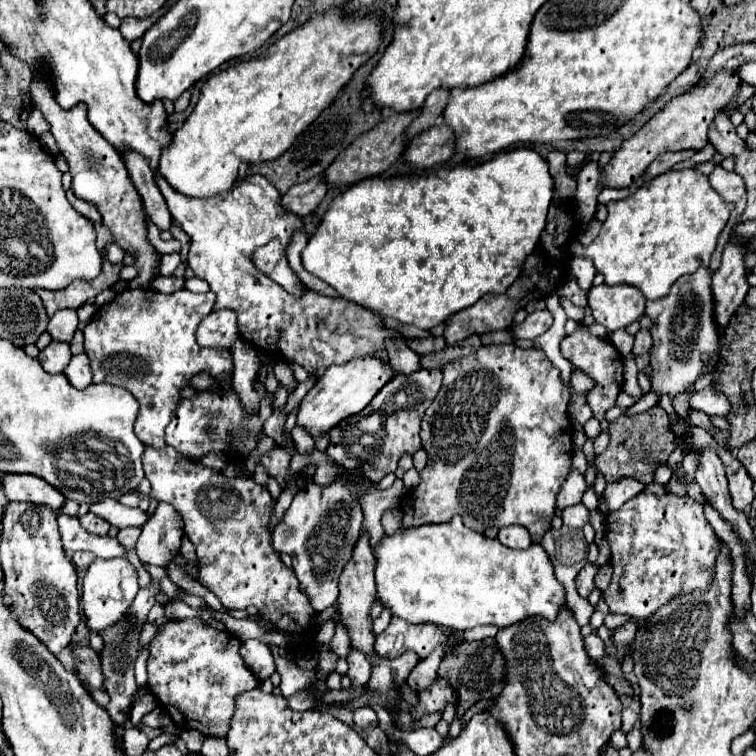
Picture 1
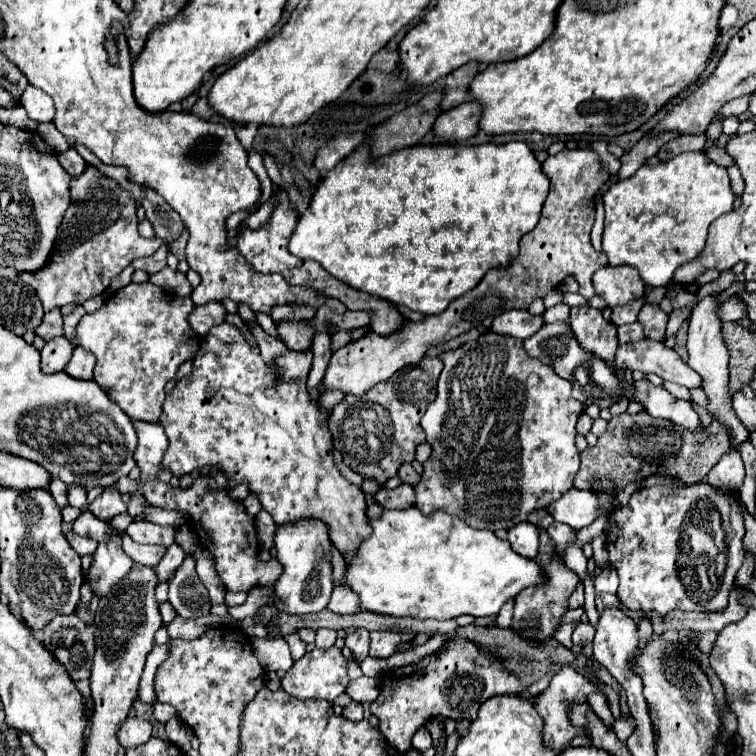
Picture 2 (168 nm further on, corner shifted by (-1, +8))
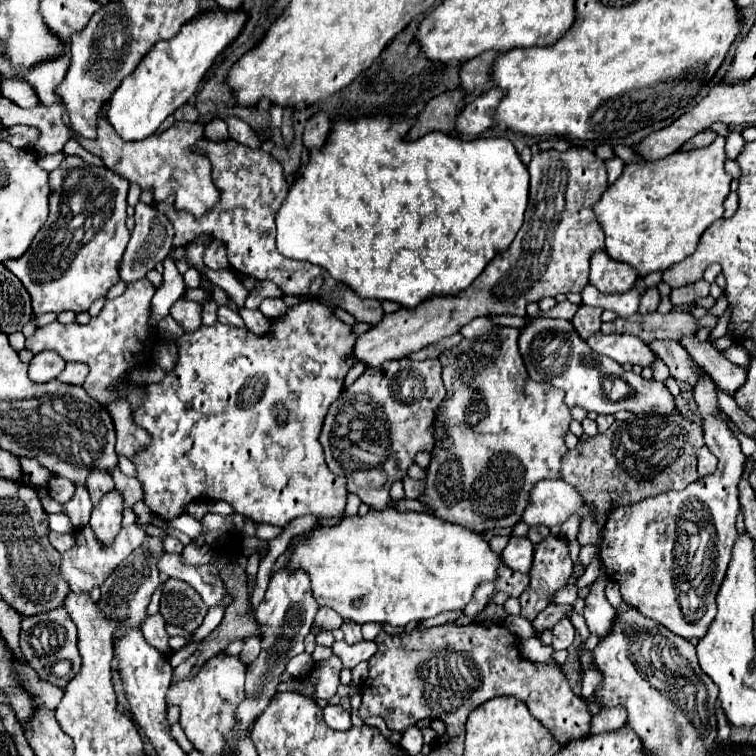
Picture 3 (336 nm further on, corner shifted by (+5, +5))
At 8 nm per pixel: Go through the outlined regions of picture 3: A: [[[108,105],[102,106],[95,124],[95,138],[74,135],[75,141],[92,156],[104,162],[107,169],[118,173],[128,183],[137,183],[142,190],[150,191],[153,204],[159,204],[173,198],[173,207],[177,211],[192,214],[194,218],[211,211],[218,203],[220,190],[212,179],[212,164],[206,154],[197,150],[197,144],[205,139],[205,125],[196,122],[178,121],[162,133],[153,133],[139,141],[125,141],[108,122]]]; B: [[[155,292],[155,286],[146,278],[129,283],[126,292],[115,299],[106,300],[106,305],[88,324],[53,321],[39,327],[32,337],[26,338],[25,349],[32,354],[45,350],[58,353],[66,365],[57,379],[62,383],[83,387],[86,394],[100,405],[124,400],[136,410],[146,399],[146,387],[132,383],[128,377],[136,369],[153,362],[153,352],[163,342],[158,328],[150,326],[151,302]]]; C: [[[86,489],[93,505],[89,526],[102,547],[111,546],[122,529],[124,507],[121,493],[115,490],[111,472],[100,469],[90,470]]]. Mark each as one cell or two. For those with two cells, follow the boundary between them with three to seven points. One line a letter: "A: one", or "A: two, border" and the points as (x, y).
A: one
B: two, border (66, 362), (70, 360), (81, 361), (87, 366), (87, 375), (81, 386)
C: two, border (114, 490), (112, 489), (108, 492), (93, 506)

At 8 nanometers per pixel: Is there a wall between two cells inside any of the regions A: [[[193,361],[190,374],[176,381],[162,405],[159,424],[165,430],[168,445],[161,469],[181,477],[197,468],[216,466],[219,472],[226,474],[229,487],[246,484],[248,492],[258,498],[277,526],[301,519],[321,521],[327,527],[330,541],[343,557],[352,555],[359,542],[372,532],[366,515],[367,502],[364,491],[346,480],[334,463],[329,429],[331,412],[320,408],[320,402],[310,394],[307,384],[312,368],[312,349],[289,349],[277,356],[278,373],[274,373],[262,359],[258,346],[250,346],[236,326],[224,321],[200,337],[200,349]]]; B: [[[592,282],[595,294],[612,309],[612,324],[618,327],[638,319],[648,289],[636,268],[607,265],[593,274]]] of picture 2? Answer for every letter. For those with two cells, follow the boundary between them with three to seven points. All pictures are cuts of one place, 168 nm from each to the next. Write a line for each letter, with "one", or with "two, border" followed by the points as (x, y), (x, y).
A: one
B: two, border (643, 295), (623, 304), (614, 305), (611, 308)

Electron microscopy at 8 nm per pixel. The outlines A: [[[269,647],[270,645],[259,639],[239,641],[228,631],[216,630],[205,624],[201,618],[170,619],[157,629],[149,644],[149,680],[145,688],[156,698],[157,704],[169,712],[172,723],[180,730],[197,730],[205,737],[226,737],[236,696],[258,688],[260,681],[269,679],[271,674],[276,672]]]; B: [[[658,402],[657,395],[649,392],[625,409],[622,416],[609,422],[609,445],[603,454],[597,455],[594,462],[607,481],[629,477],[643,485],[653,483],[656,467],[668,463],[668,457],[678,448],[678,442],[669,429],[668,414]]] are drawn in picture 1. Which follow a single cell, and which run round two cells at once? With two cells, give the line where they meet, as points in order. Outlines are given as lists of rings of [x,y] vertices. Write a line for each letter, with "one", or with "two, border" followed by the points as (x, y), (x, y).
A: two, border (241, 641), (239, 653), (244, 663), (260, 680)
B: two, border (657, 405), (653, 405), (645, 411), (630, 417), (622, 415)

